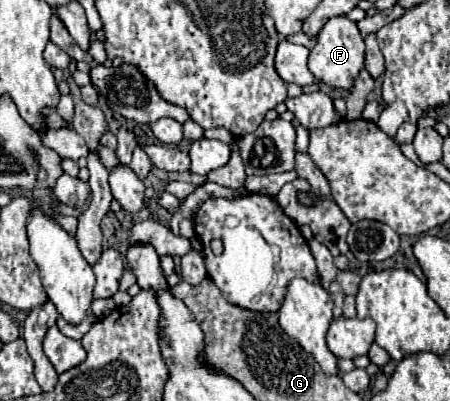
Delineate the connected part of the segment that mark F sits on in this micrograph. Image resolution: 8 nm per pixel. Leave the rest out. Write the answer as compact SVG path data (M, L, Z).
M333 16L331 20L327 20L321 32L317 34L315 48L309 54L309 70L313 72L313 76L331 88L349 90L357 74L361 72L363 62L365 62L365 42L359 34L357 22L349 20L347 16Z

